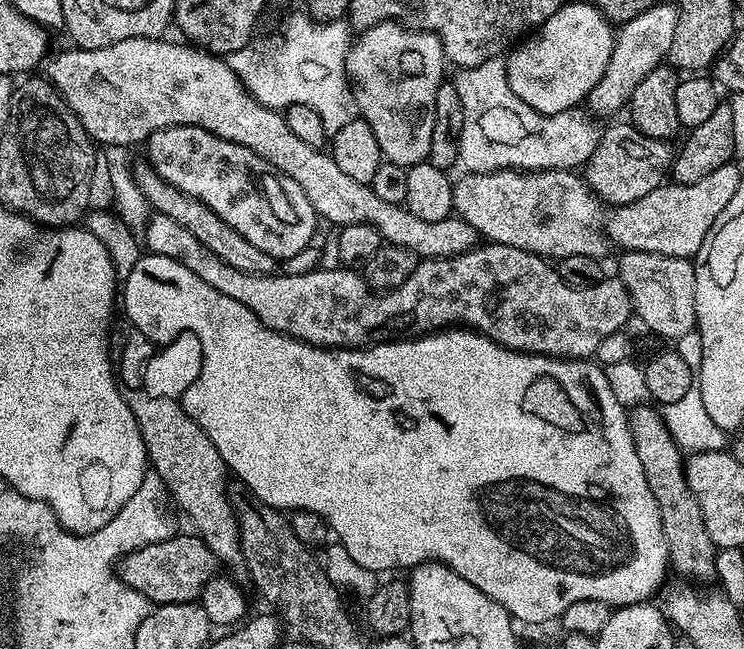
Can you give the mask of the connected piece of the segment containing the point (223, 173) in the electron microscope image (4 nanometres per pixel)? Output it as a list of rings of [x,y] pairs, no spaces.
[[[198,126],[158,130],[146,142],[147,148],[147,163],[167,184],[202,201],[226,226],[238,230],[246,242],[258,246],[277,262],[306,250],[316,240],[318,217],[302,186],[272,168],[254,150],[218,138]]]

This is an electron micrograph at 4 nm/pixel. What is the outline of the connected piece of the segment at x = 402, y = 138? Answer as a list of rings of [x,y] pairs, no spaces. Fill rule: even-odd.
[[[383,20],[363,29],[360,36],[351,41],[346,58],[348,84],[356,99],[356,111],[374,130],[378,138],[380,155],[403,168],[423,164],[428,159],[430,137],[434,135],[434,98],[438,98],[440,85],[445,83],[446,61],[442,42],[432,32],[421,32],[419,28],[405,28],[395,20]]]

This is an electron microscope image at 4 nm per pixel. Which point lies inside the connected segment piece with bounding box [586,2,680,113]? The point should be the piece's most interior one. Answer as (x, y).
(640, 44)

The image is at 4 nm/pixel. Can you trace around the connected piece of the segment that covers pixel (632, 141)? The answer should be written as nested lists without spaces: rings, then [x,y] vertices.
[[[631,122],[607,125],[604,136],[583,169],[583,179],[596,195],[596,199],[605,205],[629,204],[665,183],[674,159],[673,149],[668,147],[669,141],[650,138]]]

